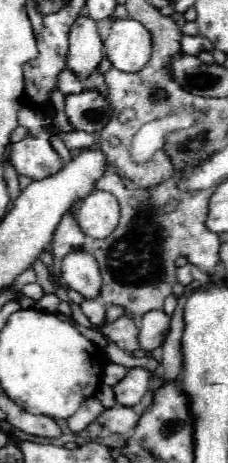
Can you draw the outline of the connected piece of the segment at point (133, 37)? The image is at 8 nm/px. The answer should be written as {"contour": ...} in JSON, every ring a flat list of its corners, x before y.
{"contour":[[132,18,114,20,104,46,106,58,122,72,142,70,152,54,150,32]]}

